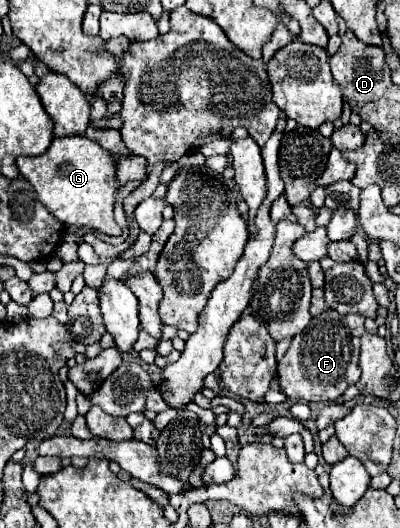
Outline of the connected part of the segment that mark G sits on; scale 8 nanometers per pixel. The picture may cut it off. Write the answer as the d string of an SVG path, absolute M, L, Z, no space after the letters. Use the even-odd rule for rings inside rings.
M86 136L54 138L50 148L34 158L20 156L16 160L20 174L34 186L38 200L52 212L62 224L90 226L106 234L118 236L122 228L114 220L114 190L116 190L116 170L112 154L100 148Z

